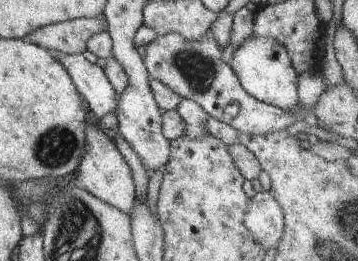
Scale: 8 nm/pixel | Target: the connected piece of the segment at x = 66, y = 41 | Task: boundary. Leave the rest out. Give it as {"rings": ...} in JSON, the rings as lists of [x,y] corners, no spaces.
{"rings":[[[104,16],[78,18],[72,21],[53,23],[34,30],[26,40],[46,51],[74,55],[87,50],[87,41],[98,32],[107,31]]]}

